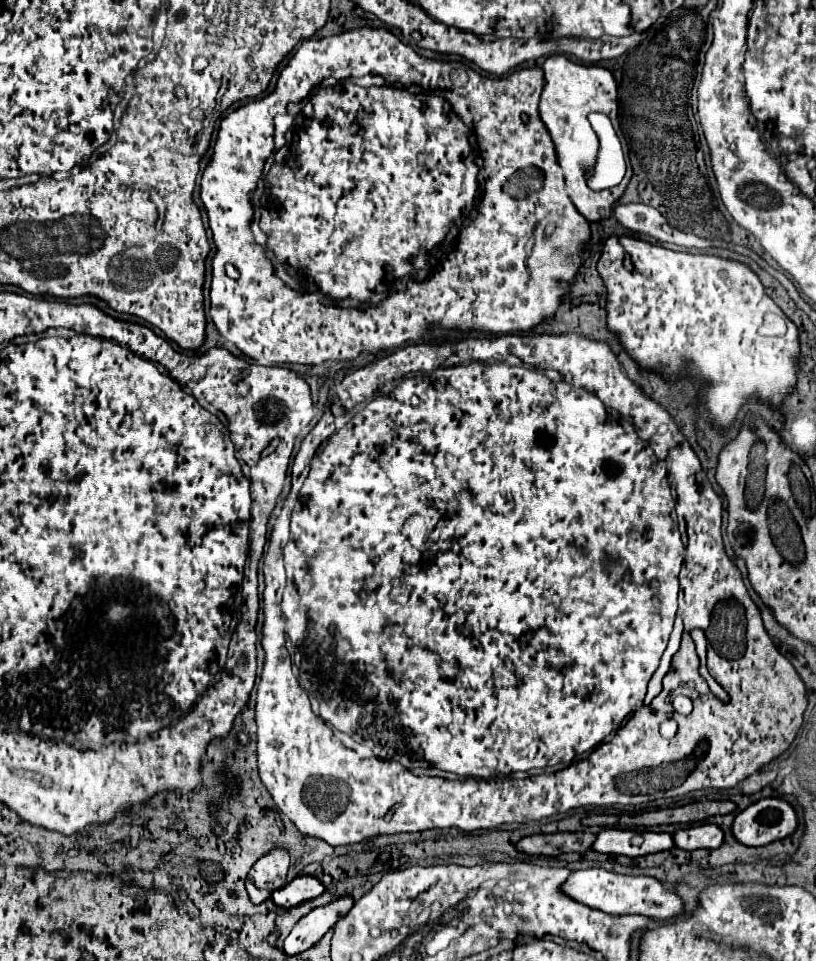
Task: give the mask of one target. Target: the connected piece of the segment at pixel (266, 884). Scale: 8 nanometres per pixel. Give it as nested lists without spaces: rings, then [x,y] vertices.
[[[281,848],[259,858],[245,880],[245,888],[249,892],[251,902],[261,904],[267,898],[271,898],[271,894],[277,888],[285,886],[287,870],[289,870],[289,852]]]

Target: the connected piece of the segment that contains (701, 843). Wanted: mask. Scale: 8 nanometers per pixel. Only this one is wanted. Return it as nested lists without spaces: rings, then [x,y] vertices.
[[[697,824],[673,834],[673,844],[681,850],[713,850],[723,844],[723,832],[715,824]]]

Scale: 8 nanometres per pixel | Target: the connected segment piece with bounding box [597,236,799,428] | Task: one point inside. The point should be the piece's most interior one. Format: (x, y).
(673, 308)

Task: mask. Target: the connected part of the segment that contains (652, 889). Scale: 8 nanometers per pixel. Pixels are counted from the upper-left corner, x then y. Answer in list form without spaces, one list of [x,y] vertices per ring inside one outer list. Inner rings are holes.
[[[587,868],[587,870],[575,870],[569,874],[561,890],[577,900],[579,904],[585,904],[589,908],[607,912],[607,914],[641,914],[655,920],[667,920],[683,912],[683,902],[679,896],[663,888],[663,884],[649,876],[621,876],[615,872],[607,872],[603,868]]]

